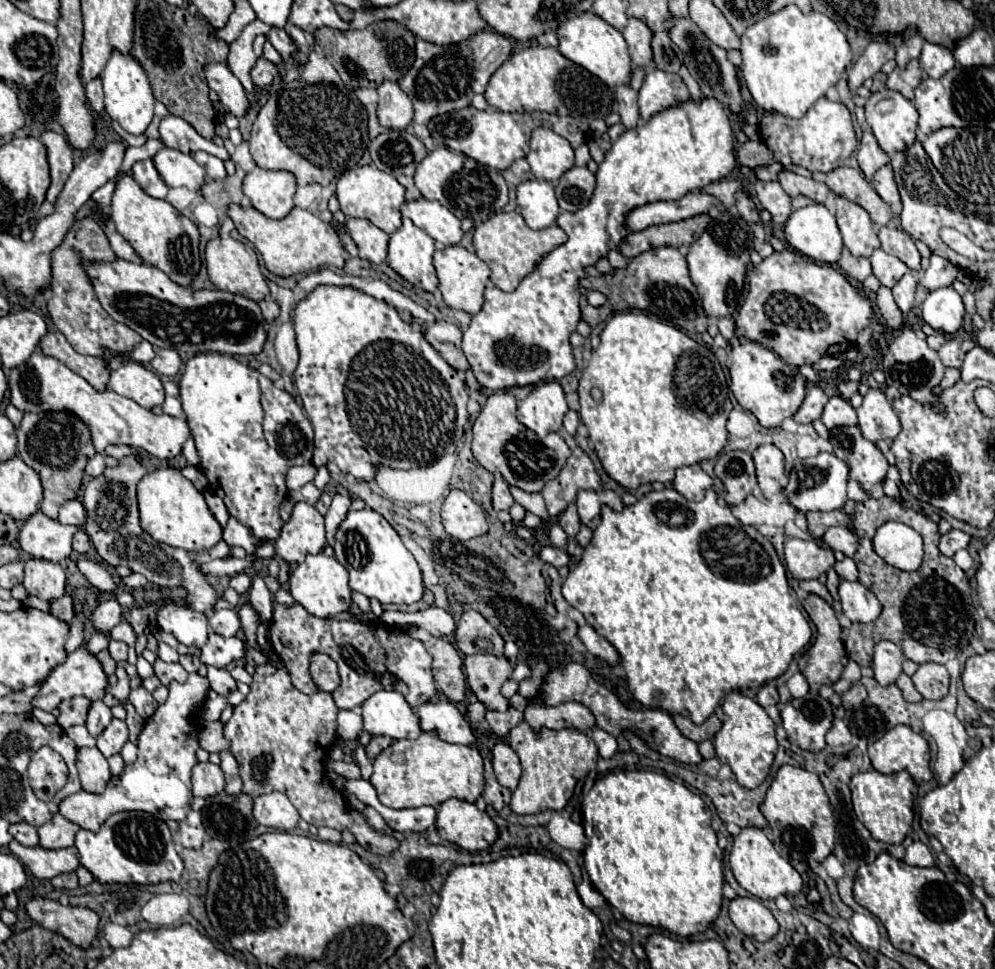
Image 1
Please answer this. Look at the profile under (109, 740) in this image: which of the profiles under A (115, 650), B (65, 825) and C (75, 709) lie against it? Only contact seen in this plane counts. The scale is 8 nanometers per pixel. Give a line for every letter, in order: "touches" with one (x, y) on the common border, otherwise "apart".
A: apart
B: apart
C: apart

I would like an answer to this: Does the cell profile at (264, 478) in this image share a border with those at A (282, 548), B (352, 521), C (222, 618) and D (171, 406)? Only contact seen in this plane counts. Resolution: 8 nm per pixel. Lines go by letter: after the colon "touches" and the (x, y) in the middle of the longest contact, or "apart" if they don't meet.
A: touches (279, 533)
B: apart
C: apart
D: touches (182, 407)

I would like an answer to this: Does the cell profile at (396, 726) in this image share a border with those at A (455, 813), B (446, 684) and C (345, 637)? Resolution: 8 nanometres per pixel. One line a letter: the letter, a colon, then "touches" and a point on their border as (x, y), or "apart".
A: apart
B: apart
C: touches (390, 690)

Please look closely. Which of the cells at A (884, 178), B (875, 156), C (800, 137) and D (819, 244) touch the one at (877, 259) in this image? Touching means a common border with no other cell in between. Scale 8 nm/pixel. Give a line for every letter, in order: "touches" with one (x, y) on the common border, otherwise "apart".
A: apart
B: apart
C: apart
D: apart

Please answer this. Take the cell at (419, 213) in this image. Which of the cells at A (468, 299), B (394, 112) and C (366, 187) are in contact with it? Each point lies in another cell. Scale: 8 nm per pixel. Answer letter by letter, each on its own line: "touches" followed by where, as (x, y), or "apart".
A: touches (448, 245)
B: apart
C: touches (400, 209)

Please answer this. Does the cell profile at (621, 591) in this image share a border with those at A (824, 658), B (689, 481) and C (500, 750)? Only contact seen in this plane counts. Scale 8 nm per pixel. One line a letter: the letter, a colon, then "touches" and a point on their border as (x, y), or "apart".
A: touches (804, 611)
B: touches (685, 496)
C: apart

